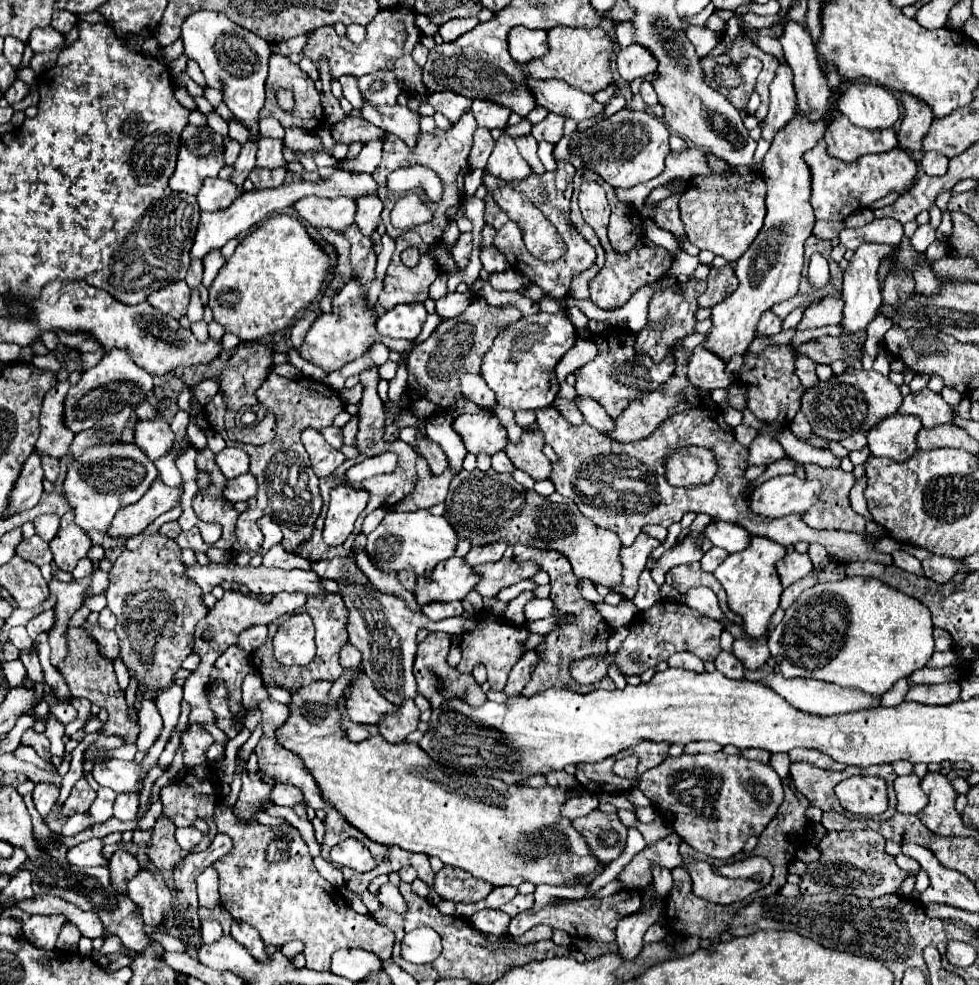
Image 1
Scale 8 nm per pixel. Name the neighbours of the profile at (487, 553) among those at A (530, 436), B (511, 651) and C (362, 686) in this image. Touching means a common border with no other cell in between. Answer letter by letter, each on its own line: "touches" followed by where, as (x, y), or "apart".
A: apart
B: apart
C: apart

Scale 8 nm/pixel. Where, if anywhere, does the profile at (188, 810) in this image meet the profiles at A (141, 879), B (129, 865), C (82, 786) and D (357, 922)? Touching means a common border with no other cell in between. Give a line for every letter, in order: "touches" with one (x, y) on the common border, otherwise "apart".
A: apart
B: apart
C: apart
D: touches (213, 810)

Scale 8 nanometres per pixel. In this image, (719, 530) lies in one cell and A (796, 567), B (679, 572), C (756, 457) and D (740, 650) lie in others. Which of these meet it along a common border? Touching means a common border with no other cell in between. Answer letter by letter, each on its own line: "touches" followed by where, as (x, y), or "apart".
A: apart
B: apart
C: apart
D: touches (742, 549)

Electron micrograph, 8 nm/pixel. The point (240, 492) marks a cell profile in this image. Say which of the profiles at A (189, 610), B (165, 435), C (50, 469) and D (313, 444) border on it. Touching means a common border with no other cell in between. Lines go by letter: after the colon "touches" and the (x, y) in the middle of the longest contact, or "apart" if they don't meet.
A: apart
B: apart
C: apart
D: apart

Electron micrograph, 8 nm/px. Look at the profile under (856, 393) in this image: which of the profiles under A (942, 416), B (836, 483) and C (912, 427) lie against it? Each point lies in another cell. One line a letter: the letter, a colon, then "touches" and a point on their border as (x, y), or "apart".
A: touches (900, 403)
B: apart
C: touches (881, 420)

